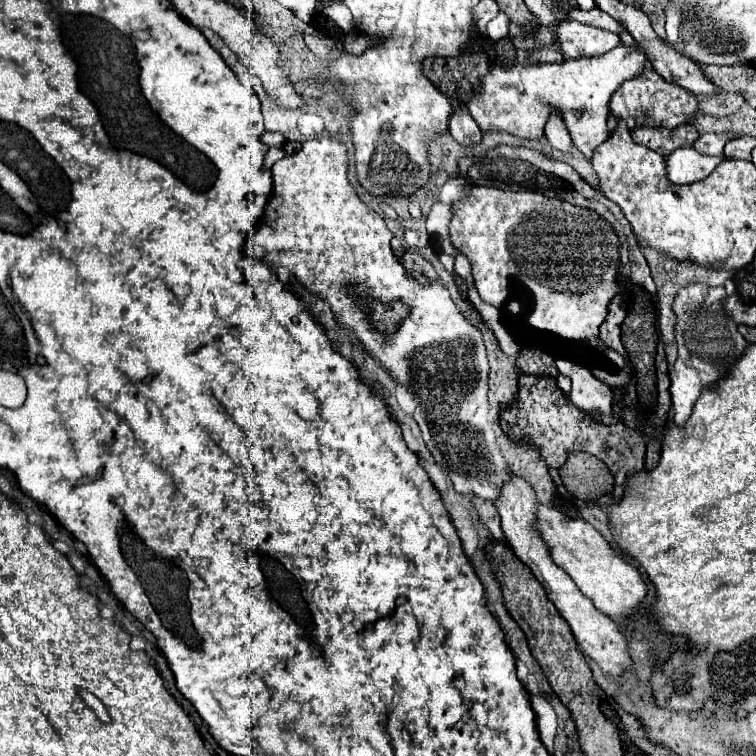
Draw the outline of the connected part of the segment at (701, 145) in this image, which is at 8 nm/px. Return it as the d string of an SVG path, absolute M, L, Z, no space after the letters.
M702 132L696 140L696 152L704 156L724 156L724 144L734 136L720 136L720 134L708 134Z

